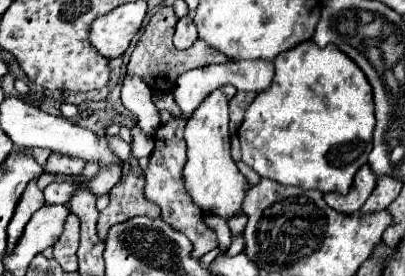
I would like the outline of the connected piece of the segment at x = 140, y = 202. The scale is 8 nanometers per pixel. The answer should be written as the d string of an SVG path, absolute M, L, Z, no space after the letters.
M132 171L124 175L120 183L110 189L110 203L102 209L98 219L100 239L106 239L106 229L116 225L118 221L126 221L135 216L160 217L161 210L152 201L148 201L142 193L142 177Z

